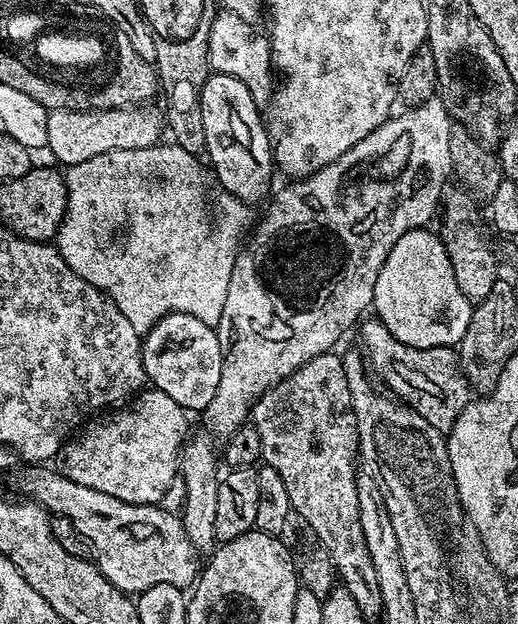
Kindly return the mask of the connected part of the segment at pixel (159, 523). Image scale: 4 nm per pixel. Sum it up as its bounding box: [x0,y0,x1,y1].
[23,467,201,595]

